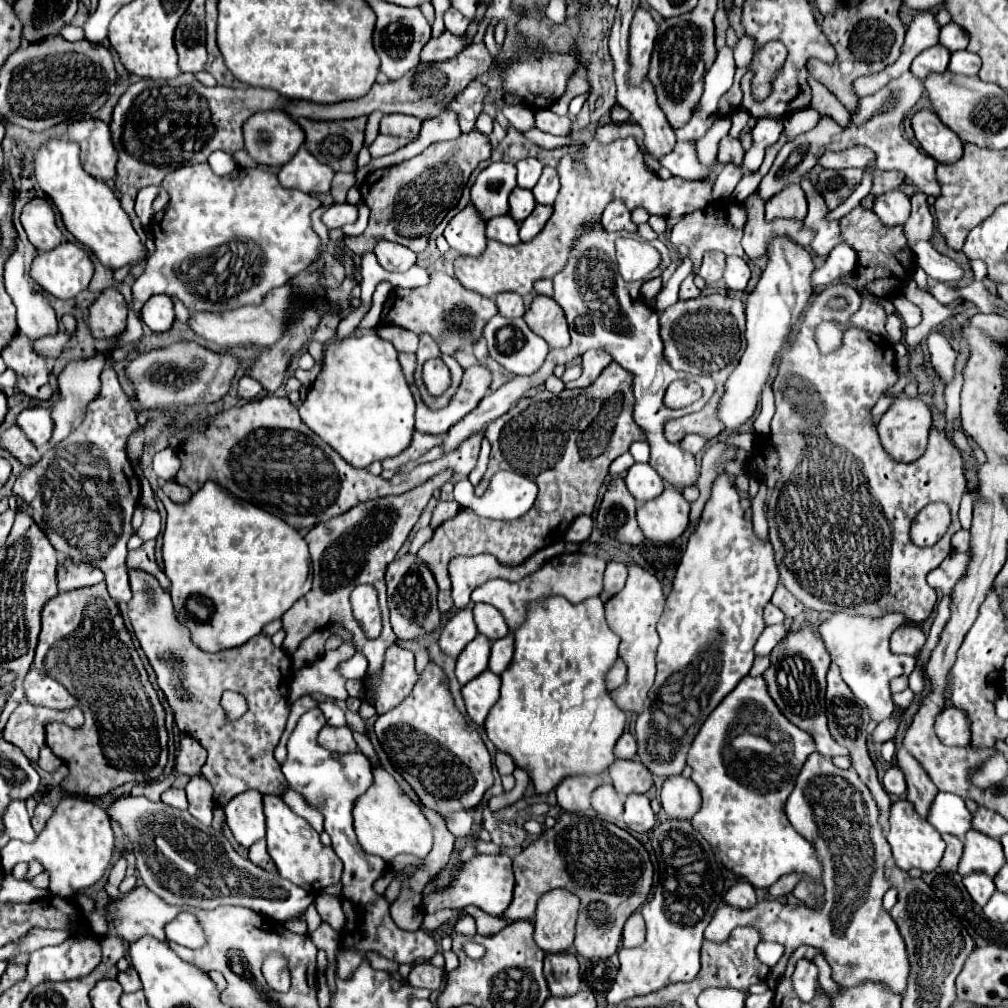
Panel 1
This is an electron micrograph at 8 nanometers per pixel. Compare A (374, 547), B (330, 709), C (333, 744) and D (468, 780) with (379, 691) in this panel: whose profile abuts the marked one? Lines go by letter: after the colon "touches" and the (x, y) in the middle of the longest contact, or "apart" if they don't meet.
A: touches (383, 660)
B: apart
C: apart
D: touches (403, 698)

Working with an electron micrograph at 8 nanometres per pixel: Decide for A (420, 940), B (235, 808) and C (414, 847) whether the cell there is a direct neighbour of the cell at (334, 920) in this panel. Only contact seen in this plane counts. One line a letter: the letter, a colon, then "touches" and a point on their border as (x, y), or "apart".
A: touches (344, 915)
B: apart
C: apart

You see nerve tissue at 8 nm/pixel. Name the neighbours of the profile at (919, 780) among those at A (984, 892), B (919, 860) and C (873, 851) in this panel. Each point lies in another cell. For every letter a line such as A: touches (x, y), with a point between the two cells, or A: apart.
A: apart
B: touches (914, 808)
C: apart

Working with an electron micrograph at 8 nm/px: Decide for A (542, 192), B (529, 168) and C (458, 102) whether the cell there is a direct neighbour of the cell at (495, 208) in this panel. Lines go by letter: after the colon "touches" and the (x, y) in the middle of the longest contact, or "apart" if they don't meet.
A: apart
B: touches (515, 174)
C: apart

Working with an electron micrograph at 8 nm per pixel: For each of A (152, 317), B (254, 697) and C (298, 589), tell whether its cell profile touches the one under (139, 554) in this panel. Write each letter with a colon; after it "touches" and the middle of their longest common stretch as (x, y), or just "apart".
A: apart
B: touches (150, 574)
C: touches (167, 577)

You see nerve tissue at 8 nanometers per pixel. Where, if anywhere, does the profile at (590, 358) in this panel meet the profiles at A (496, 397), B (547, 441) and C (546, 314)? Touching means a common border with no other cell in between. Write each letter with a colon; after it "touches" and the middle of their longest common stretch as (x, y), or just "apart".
A: touches (596, 349)
B: touches (591, 382)
C: apart

